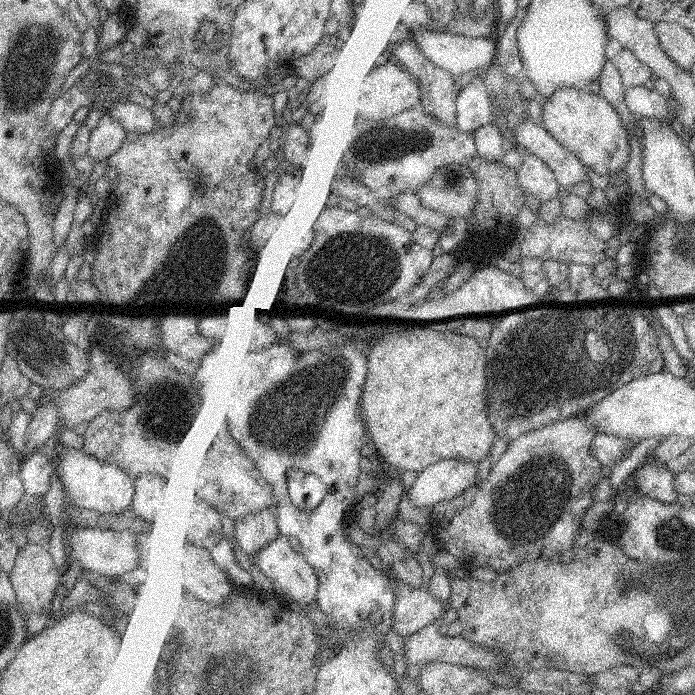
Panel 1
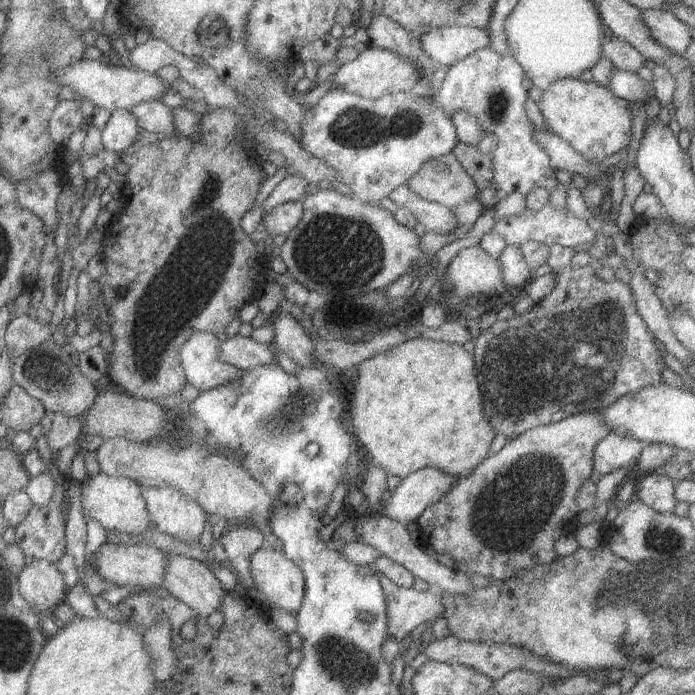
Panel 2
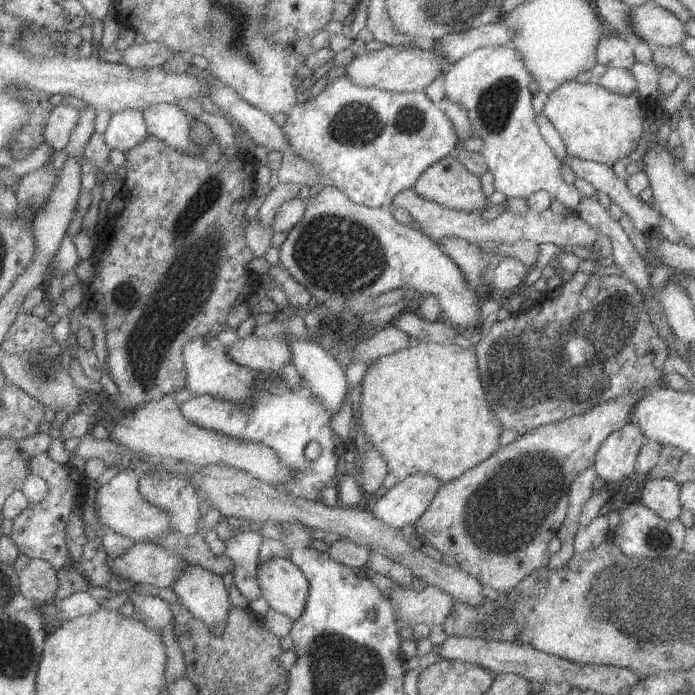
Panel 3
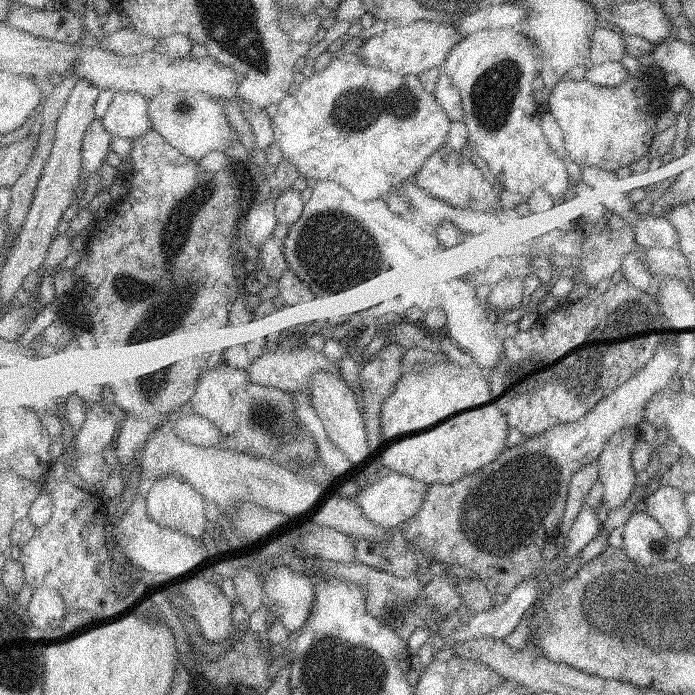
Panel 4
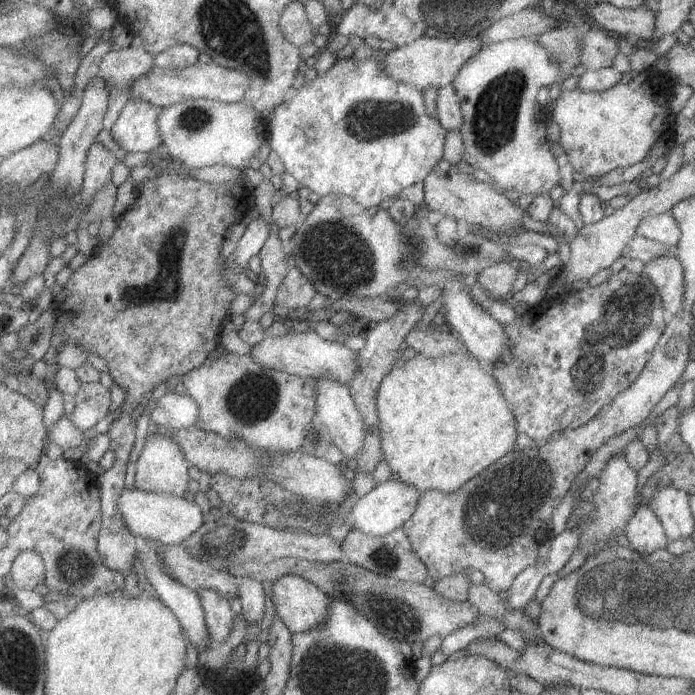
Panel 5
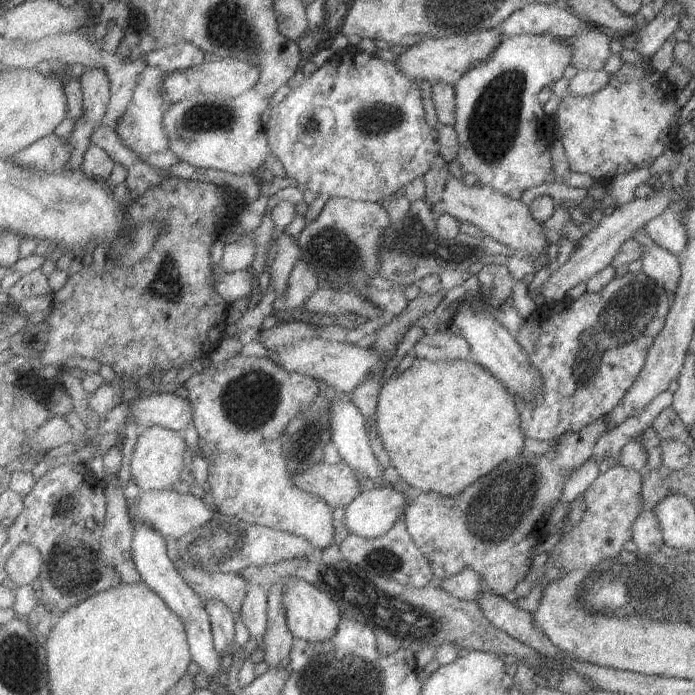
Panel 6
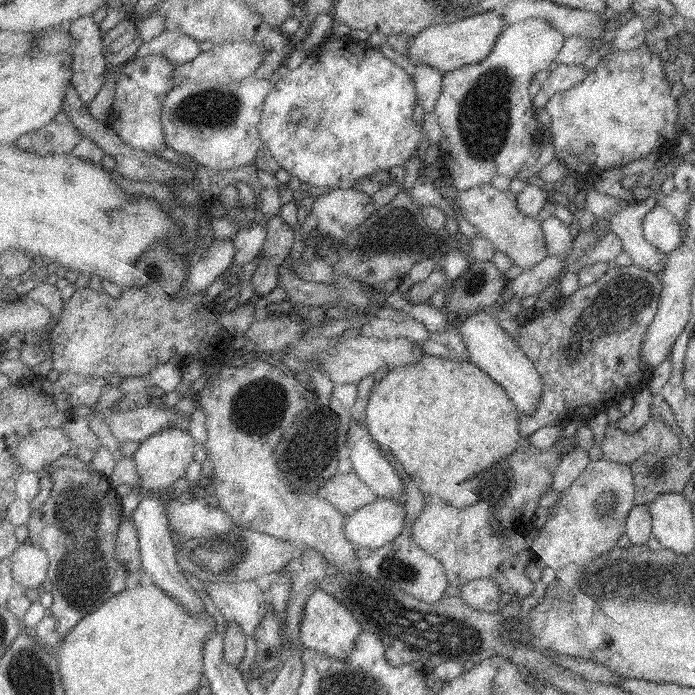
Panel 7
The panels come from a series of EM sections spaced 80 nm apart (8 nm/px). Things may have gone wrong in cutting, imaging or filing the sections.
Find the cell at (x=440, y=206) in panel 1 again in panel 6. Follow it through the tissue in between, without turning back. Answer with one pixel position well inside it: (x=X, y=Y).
(x=508, y=222)

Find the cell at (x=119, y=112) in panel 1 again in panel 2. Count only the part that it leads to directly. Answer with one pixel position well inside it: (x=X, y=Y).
(x=153, y=115)

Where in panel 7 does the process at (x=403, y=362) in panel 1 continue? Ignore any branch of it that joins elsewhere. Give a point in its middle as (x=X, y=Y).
(x=437, y=422)

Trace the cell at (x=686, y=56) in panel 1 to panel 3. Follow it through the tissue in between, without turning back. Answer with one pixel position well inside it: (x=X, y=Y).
(x=659, y=28)

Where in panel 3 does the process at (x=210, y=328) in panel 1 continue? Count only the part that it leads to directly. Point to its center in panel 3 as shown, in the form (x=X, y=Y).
(x=263, y=355)

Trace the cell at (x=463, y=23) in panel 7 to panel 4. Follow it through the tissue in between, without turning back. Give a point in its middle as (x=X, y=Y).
(x=411, y=49)

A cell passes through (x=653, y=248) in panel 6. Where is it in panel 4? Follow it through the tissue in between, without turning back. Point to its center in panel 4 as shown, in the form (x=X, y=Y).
(x=681, y=309)

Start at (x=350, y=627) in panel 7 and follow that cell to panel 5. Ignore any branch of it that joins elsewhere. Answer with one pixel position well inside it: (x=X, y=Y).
(x=303, y=608)

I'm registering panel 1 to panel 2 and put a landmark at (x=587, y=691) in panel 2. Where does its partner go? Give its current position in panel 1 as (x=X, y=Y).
(x=602, y=691)

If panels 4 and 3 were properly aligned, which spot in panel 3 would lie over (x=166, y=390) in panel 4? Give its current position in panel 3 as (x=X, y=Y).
(x=158, y=371)

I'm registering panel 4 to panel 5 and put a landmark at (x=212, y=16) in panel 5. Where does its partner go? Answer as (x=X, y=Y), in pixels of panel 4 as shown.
(x=209, y=7)

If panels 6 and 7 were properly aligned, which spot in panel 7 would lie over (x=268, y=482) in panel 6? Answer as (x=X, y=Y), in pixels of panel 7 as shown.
(x=279, y=490)

